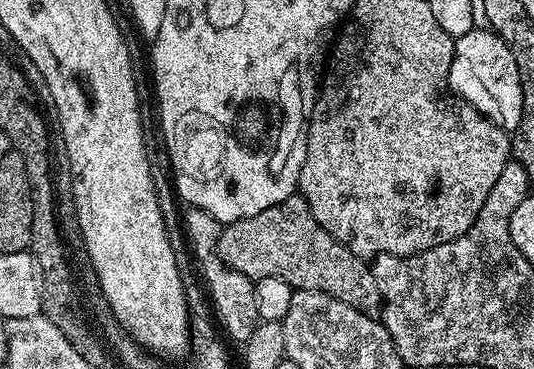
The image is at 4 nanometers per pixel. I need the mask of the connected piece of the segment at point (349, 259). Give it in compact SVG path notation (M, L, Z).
M302 196L287 197L282 203L274 203L274 207L266 207L266 211L258 211L258 215L223 226L218 251L226 267L247 277L286 279L293 290L322 291L363 313L376 315L381 312L380 287L372 274L371 264L330 236L322 223L314 219Z

